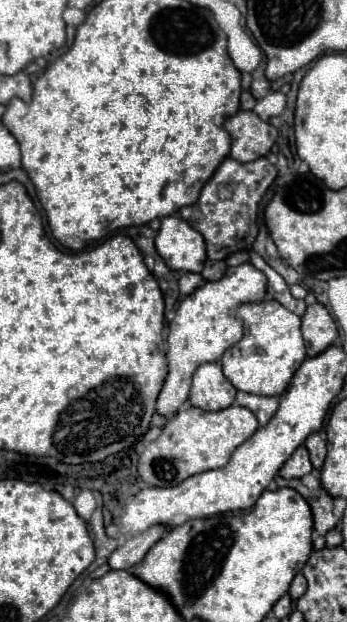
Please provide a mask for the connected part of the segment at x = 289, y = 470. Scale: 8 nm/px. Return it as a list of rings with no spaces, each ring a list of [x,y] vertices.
[[[300,446],[280,468],[282,478],[302,478],[308,472],[312,472],[312,464],[306,446]]]

